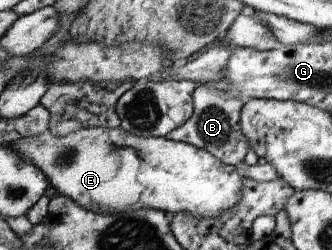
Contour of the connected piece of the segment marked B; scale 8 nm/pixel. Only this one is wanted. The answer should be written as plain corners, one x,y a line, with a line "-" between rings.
205,84
200,86
193,94
193,102
195,109
190,120
174,132
170,132
168,138
175,141
184,141
211,152
222,162
237,166
244,178
250,177
258,182
272,182
279,177
276,168
268,162
260,160
256,165
244,163
244,156
251,149
241,125
241,112
244,101
228,96
224,89
217,84

